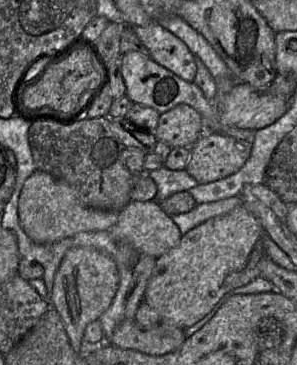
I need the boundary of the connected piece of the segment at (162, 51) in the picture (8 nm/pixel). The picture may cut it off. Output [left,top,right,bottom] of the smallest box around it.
[128,22,197,82]

